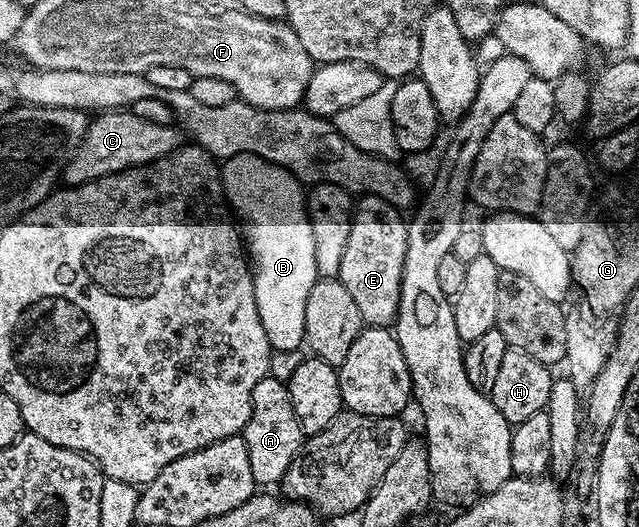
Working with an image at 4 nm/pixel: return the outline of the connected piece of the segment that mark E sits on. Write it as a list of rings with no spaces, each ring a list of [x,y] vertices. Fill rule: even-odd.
[[[361,195],[353,205],[351,231],[347,233],[337,278],[355,300],[362,324],[371,327],[392,328],[396,321],[409,227],[406,216],[401,215],[393,204],[374,195]]]

